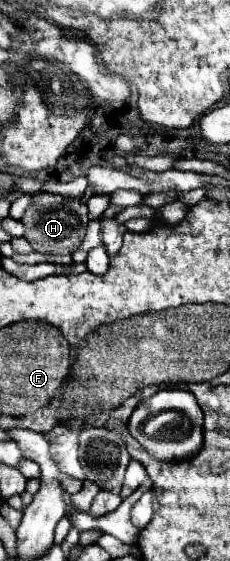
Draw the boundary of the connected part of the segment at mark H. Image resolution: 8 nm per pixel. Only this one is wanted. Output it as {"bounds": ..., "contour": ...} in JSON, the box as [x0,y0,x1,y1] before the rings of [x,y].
{"bounds":[20,193,88,255],"contour":[[[38,193],[34,203],[26,209],[24,217],[20,219],[26,225],[26,239],[32,243],[34,251],[38,253],[54,253],[54,255],[72,255],[80,249],[82,239],[86,235],[88,225],[88,209],[78,199]]]}

